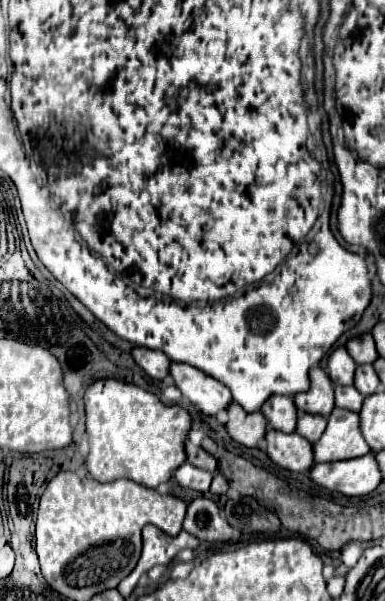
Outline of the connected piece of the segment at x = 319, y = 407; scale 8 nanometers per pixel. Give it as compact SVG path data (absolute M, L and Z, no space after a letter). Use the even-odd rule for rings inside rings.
M321 367L311 369L311 387L299 395L293 397L295 407L305 413L319 413L327 417L331 409L335 407L333 403L333 383L327 377L327 373Z

